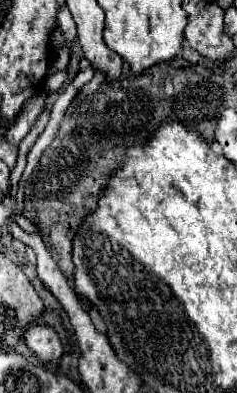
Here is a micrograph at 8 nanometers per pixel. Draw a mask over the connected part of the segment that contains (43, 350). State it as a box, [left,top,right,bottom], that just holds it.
[25,325,63,363]

